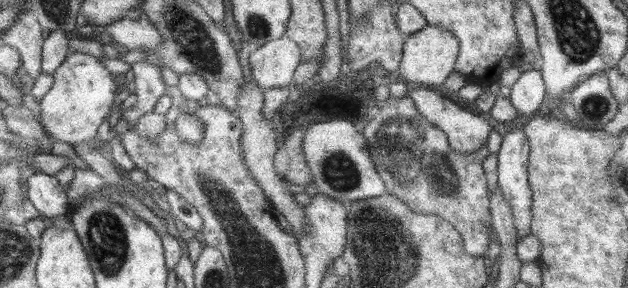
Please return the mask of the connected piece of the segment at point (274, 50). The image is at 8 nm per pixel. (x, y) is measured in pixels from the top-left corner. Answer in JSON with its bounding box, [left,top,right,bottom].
[250,36,301,89]

